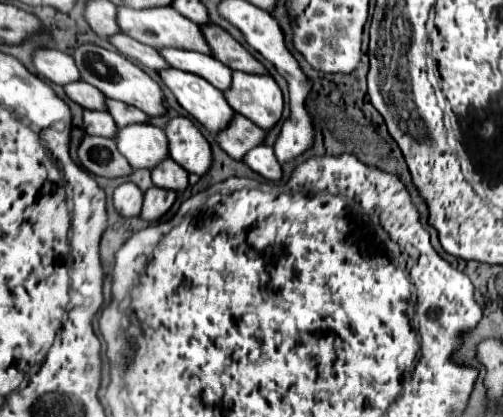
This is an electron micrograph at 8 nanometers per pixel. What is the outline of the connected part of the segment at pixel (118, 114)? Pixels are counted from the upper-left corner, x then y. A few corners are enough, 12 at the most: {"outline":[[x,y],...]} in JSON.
{"outline":[[107,99],[107,111],[119,127],[145,123],[137,107]]}

